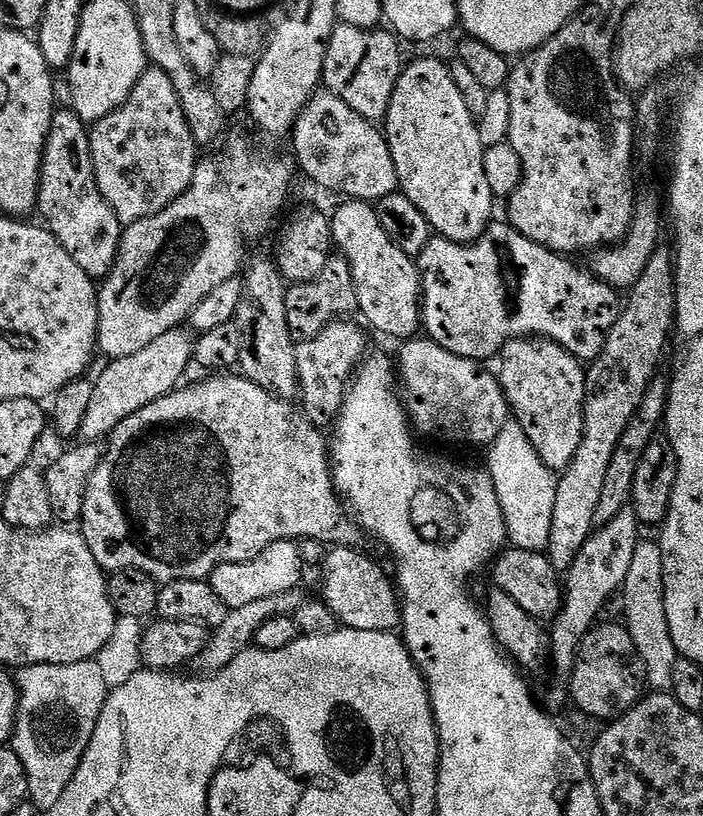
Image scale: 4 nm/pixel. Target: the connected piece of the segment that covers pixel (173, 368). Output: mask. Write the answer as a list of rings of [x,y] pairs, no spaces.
[[[183,327],[171,328],[162,338],[156,338],[150,346],[138,350],[138,354],[111,361],[107,365],[109,368],[96,376],[100,381],[100,400],[92,404],[92,420],[88,420],[88,432],[92,432],[92,436],[116,424],[120,416],[129,417],[128,412],[135,414],[132,408],[137,408],[140,412],[147,404],[176,391],[183,381],[180,379],[183,378],[188,364],[190,366],[193,363],[194,336],[191,331],[184,331]]]

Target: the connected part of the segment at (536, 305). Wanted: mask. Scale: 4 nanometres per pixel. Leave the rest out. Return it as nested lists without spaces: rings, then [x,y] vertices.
[[[503,222],[493,223],[487,235],[481,237],[472,244],[455,244],[452,240],[442,237],[439,234],[433,235],[428,245],[422,250],[418,257],[420,270],[423,273],[423,331],[433,340],[434,343],[440,344],[446,350],[458,354],[467,360],[477,362],[488,362],[492,355],[499,353],[504,345],[510,340],[521,338],[539,338],[541,340],[553,340],[555,344],[561,344],[565,350],[571,353],[581,362],[592,362],[603,350],[604,343],[607,340],[608,331],[614,326],[619,318],[622,309],[621,297],[618,298],[617,289],[604,280],[600,280],[591,271],[583,272],[576,264],[571,264],[571,259],[563,255],[551,252],[549,248],[544,248],[540,244],[534,243],[530,238],[516,231],[511,223]]]

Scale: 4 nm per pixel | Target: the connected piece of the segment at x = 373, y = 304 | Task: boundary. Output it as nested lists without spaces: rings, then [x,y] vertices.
[[[356,224],[356,228],[352,228],[352,236],[348,236],[348,228],[344,228],[344,242],[338,248],[352,267],[352,287],[361,314],[385,337],[392,332],[412,332],[412,328],[416,328],[416,308],[419,306],[416,303],[417,272],[412,272],[413,264],[408,264],[408,260],[404,260],[404,256],[396,252],[396,244],[391,240],[390,234],[380,232],[376,224]]]

